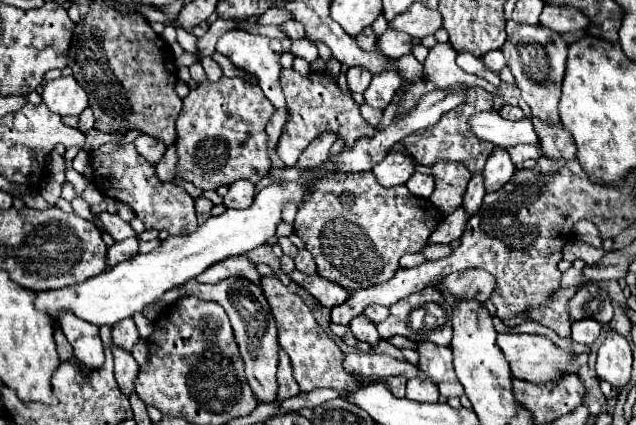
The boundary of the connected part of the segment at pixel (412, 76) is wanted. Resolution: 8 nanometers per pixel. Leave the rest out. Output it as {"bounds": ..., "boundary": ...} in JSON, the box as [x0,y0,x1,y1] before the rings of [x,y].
{"bounds":[392,55,423,83],"boundary":[[[405,55],[398,60],[392,59],[404,81],[416,83],[423,79],[423,64],[421,64],[413,55]]]}

